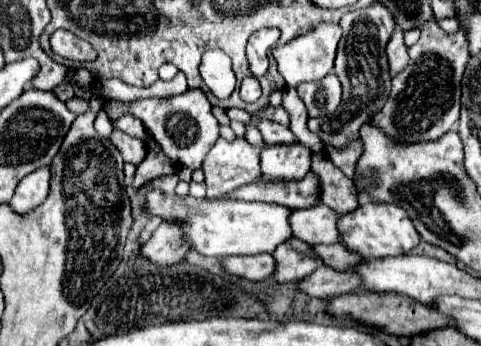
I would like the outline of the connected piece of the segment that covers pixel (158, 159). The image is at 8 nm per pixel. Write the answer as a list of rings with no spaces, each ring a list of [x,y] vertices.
[[[151,144],[145,160],[137,166],[132,184],[133,190],[139,190],[141,186],[149,184],[151,180],[165,176],[165,174],[173,174],[173,172],[175,172],[175,166],[169,164],[169,160],[163,158],[161,150],[157,150],[157,146]]]

